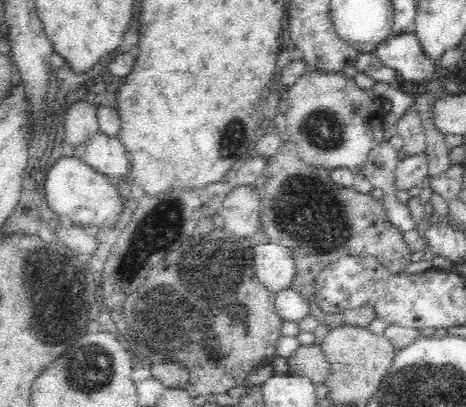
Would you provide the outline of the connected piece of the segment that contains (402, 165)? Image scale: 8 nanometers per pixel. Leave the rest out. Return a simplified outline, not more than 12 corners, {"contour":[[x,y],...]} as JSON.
{"contour":[[425,154],[396,163],[394,191],[410,191],[428,178]]}

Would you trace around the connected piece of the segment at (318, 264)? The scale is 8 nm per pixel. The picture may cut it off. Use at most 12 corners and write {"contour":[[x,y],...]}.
{"contour":[[284,142],[253,183],[259,230],[287,247],[291,287],[326,329],[317,274],[342,256],[407,271],[412,250],[382,200],[340,187]]}

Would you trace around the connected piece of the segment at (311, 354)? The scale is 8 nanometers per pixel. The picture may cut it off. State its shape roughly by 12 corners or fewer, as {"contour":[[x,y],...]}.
{"contour":[[301,345],[287,358],[290,375],[319,386],[331,374],[320,345]]}

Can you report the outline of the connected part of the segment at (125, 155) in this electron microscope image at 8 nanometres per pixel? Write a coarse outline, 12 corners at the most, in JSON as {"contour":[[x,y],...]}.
{"contour":[[98,132],[74,156],[110,179],[129,178],[132,153]]}

